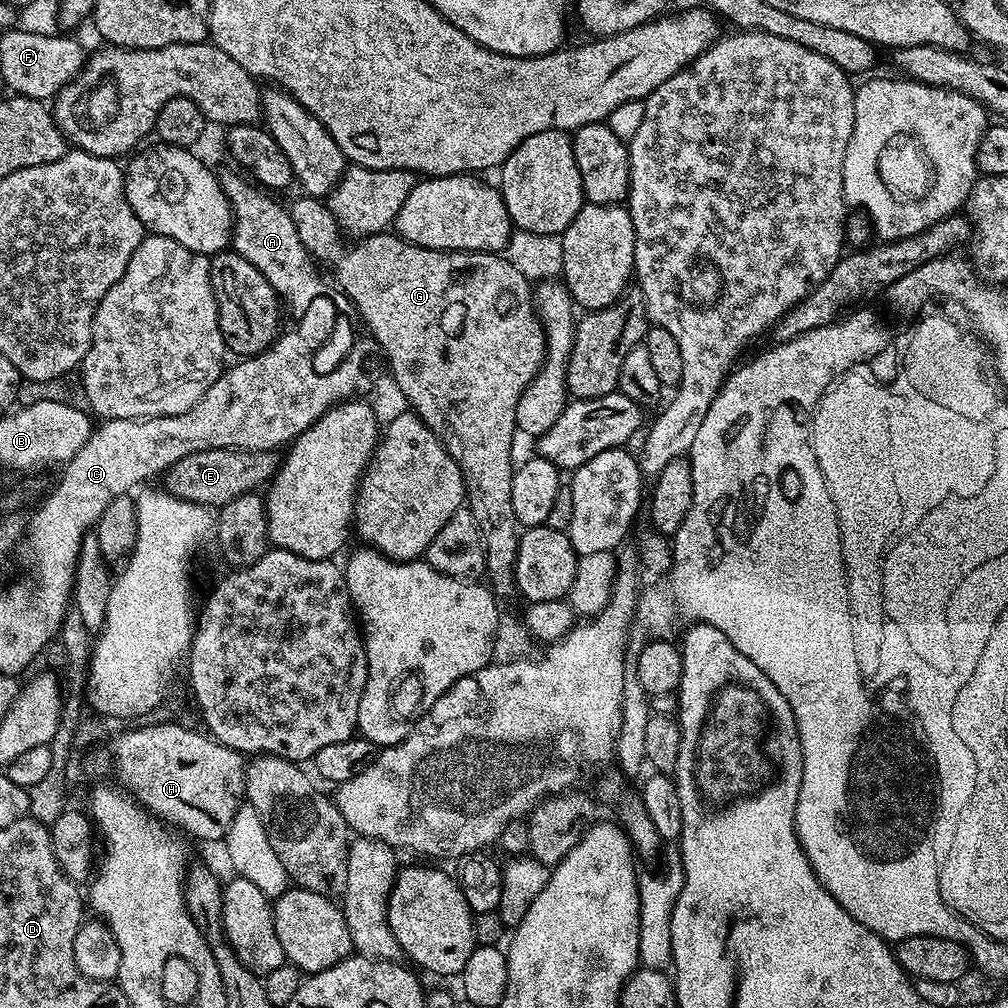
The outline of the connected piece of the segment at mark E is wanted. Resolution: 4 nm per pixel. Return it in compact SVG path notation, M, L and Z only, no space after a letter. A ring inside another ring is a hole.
M244 448L198 450L174 462L174 466L163 477L163 487L186 502L203 504L209 510L218 510L226 502L259 489L259 484L267 485L280 467L280 461L281 457L275 451L248 452Z

